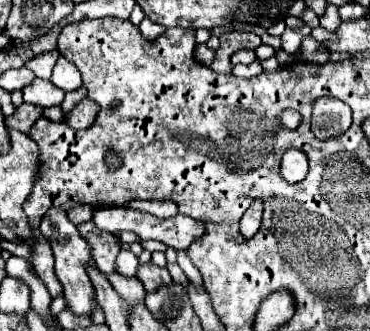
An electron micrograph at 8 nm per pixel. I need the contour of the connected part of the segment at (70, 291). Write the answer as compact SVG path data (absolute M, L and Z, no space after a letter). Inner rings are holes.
M51 209L47 217L43 217L43 225L39 225L39 231L51 243L53 257L55 257L55 275L63 285L63 297L67 301L67 309L71 309L75 315L89 315L91 305L95 301L95 291L85 273L85 265L93 263L87 241L79 237L77 227L67 219L67 213L61 209Z

